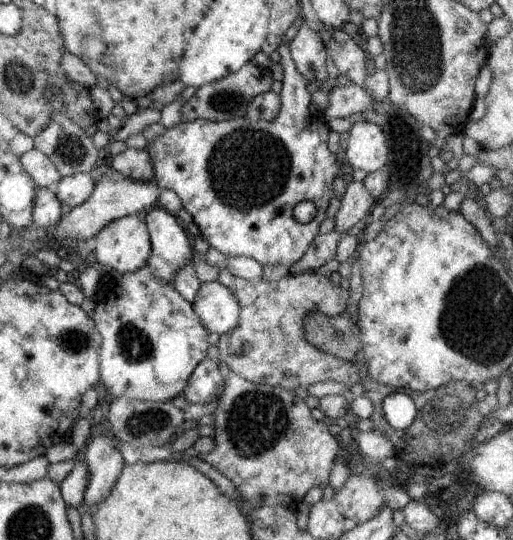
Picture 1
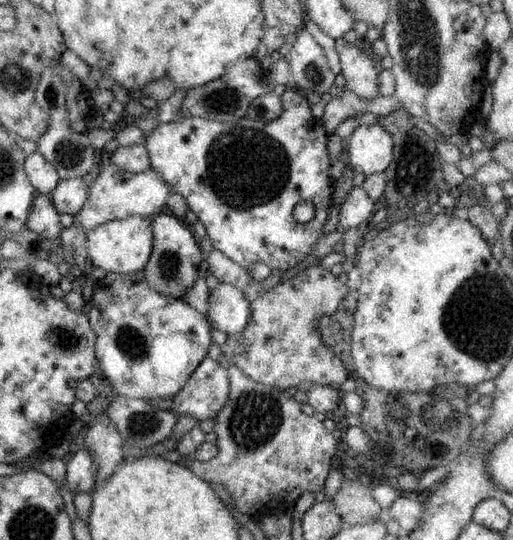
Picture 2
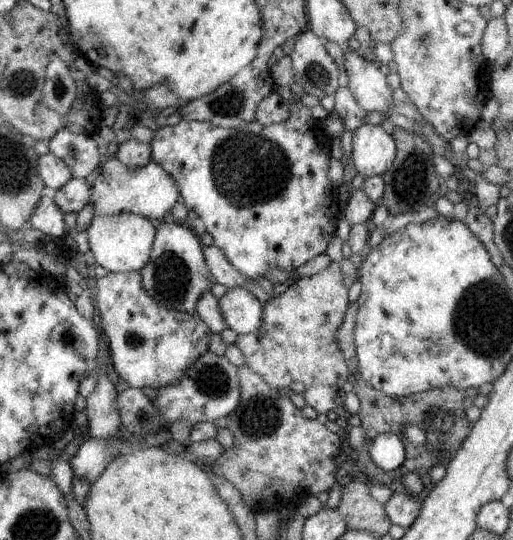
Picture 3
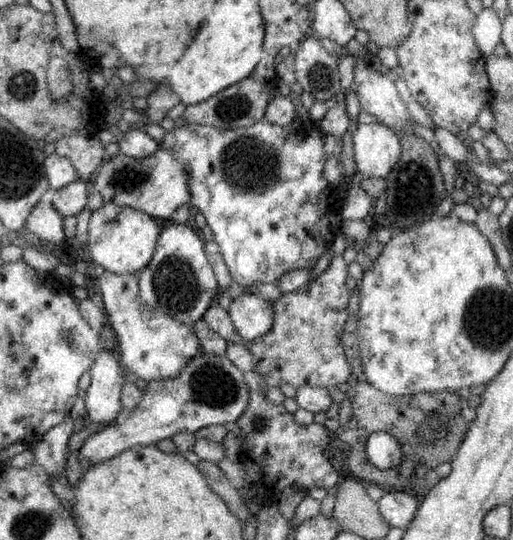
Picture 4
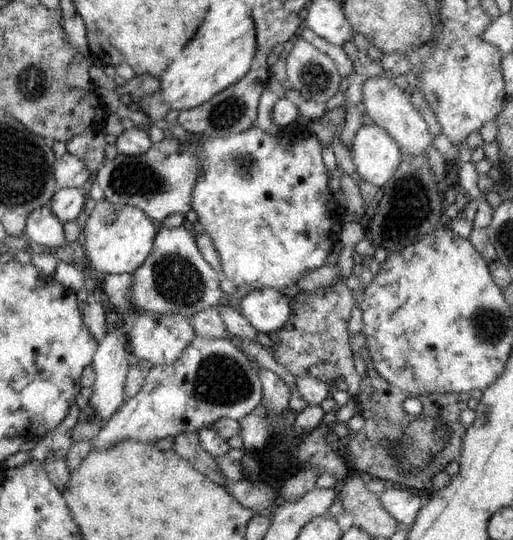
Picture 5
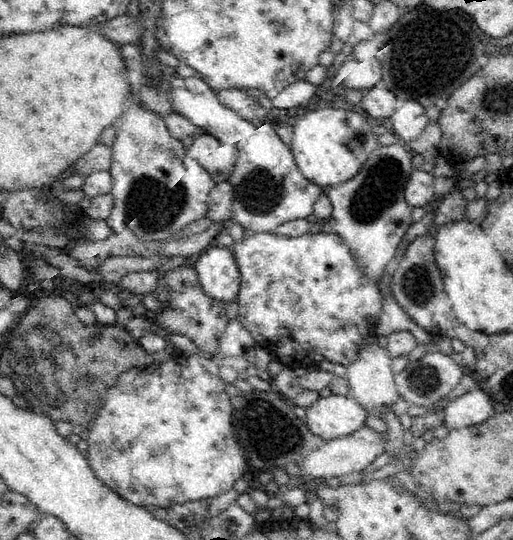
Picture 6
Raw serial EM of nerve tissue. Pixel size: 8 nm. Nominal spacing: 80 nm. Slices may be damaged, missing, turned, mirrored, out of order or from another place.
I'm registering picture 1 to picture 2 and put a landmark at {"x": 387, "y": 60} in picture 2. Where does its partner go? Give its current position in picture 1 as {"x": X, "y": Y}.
{"x": 386, "y": 61}

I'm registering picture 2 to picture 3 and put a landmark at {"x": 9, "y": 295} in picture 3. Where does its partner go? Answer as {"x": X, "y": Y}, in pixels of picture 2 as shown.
{"x": 3, "y": 297}

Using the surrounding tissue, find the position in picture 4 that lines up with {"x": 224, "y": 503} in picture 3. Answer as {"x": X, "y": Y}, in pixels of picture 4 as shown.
{"x": 224, "y": 504}

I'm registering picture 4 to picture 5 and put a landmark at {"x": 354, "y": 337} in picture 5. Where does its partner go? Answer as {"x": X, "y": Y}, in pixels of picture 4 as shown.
{"x": 350, "y": 336}

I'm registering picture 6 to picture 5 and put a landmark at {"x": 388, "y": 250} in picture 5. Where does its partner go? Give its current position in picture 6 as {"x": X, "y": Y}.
{"x": 248, "y": 403}

